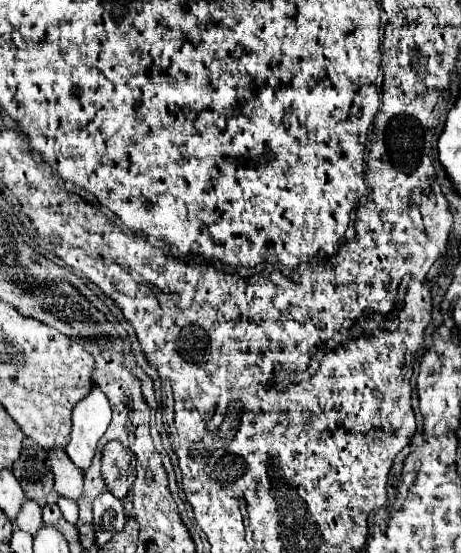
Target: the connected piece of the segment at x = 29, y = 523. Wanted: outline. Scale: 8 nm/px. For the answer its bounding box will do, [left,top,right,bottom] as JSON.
[16,500,42,534]

